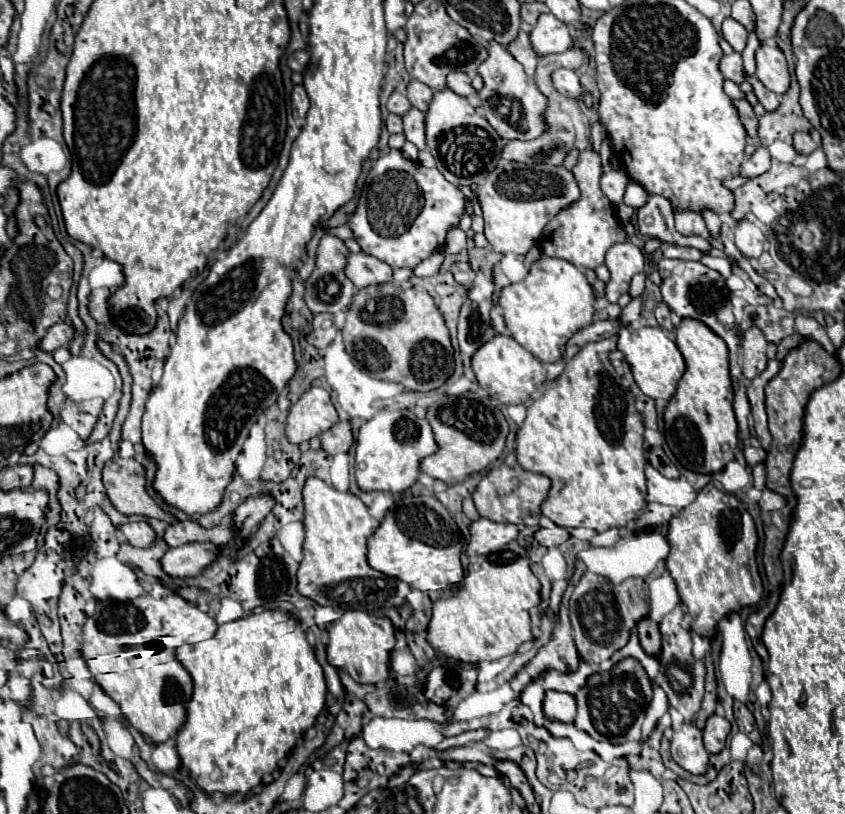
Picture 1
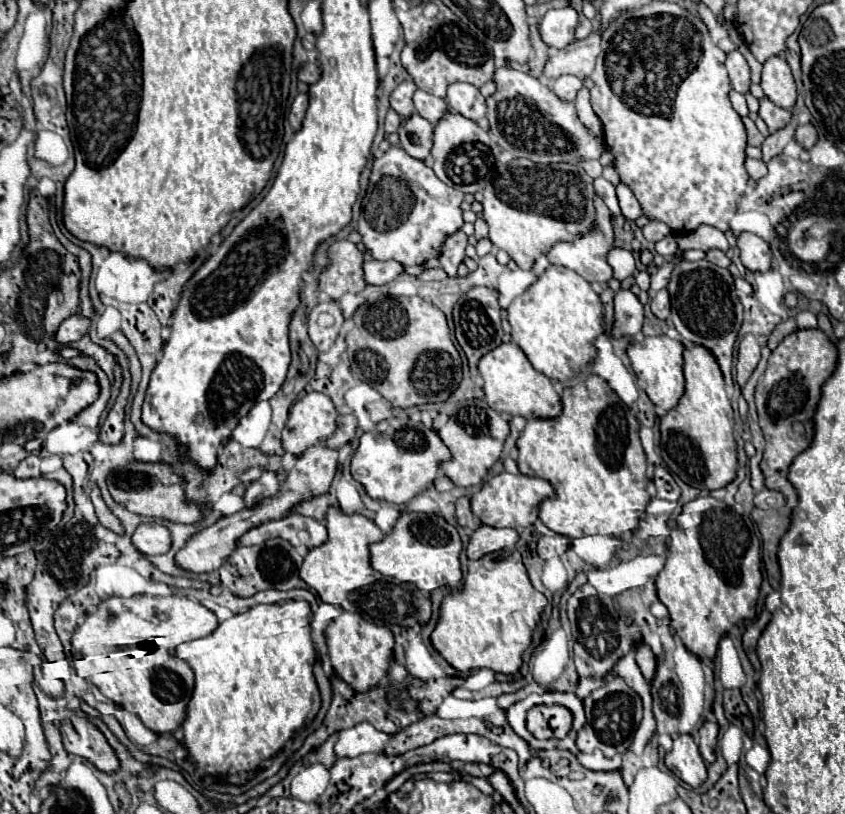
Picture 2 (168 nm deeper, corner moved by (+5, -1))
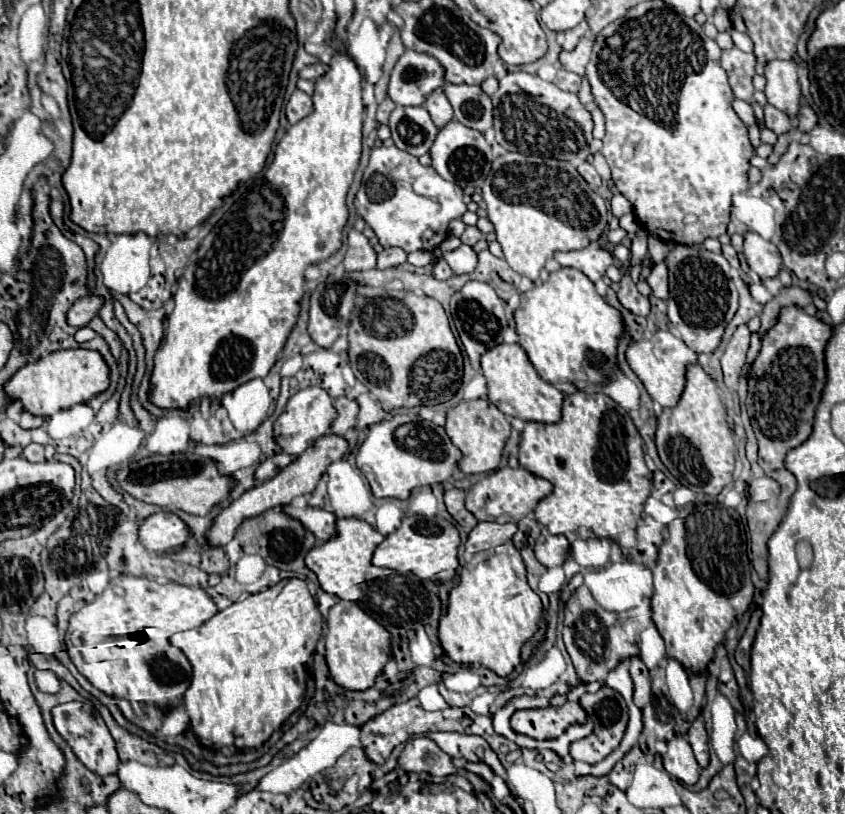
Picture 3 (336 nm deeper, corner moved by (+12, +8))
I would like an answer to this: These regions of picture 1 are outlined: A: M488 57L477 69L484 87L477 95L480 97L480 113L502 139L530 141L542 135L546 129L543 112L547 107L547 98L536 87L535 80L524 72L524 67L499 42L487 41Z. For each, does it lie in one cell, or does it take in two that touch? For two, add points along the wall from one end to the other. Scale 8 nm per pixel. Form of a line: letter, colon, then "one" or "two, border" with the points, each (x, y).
A: one

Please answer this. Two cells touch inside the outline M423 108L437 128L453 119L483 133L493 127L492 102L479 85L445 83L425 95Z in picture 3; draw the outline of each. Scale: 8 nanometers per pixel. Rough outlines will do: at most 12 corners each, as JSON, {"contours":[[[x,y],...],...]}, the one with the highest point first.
{"contours":[[[445,83],[458,122],[483,133],[492,102],[479,85]],[[442,88],[425,95],[423,108],[437,128],[454,119]]]}

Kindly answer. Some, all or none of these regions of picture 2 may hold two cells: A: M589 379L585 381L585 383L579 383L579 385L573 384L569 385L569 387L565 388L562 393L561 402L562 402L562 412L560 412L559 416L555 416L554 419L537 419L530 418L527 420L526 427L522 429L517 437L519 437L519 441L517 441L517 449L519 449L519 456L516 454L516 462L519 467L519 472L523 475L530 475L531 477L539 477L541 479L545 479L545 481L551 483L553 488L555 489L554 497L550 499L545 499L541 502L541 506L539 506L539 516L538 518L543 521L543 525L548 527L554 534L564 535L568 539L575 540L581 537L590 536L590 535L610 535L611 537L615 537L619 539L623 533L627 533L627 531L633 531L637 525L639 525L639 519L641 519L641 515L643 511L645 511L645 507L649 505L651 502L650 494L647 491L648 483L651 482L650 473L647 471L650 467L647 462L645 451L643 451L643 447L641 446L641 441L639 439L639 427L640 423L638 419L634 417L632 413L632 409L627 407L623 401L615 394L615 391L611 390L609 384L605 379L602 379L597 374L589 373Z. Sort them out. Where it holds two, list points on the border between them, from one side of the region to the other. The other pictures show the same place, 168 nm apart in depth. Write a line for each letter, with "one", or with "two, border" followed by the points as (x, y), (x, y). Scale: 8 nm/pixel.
A: one

